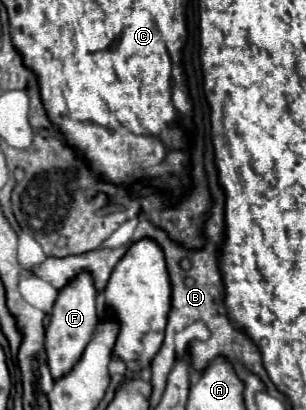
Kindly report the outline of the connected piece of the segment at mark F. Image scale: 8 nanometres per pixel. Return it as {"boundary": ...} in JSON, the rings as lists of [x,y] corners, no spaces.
{"boundary":[[[87,270],[79,272],[75,278],[71,278],[65,284],[65,288],[59,290],[59,296],[53,304],[53,310],[49,314],[49,324],[45,330],[47,364],[49,364],[53,378],[61,378],[63,374],[67,374],[73,368],[73,364],[81,358],[85,346],[89,344],[89,340],[95,332],[95,324],[99,320],[95,298],[97,298],[97,288],[95,288],[91,272],[87,272]]]}

